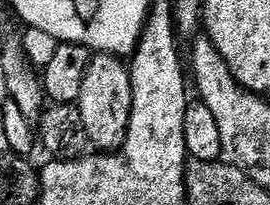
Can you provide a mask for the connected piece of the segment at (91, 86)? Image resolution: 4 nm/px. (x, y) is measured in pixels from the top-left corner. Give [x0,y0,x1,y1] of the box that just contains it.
[76,53,133,152]

